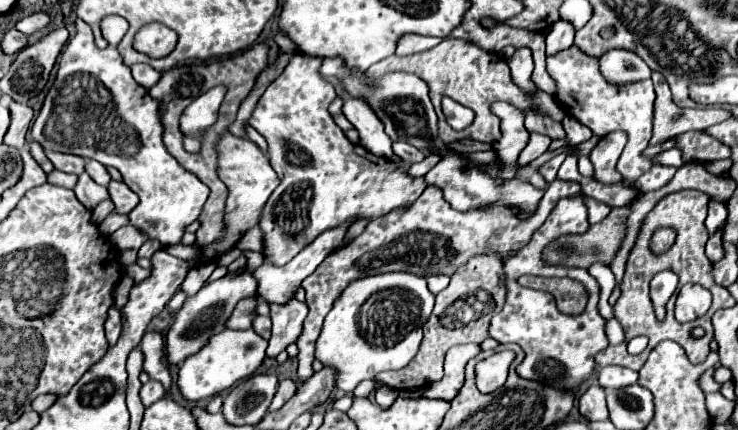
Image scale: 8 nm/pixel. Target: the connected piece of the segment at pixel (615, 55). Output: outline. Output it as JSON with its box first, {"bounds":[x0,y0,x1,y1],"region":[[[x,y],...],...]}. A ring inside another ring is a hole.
{"bounds":[598,49,650,85],"region":[[[610,49],[598,57],[602,77],[612,85],[630,85],[650,79],[650,67],[628,49]]]}

